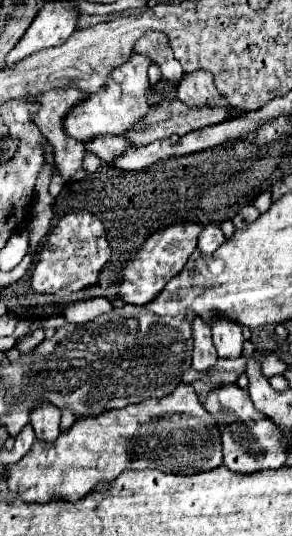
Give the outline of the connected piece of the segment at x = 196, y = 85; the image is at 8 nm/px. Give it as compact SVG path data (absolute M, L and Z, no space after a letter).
M209 71L187 73L177 87L177 97L189 107L229 107L227 99L219 95Z

